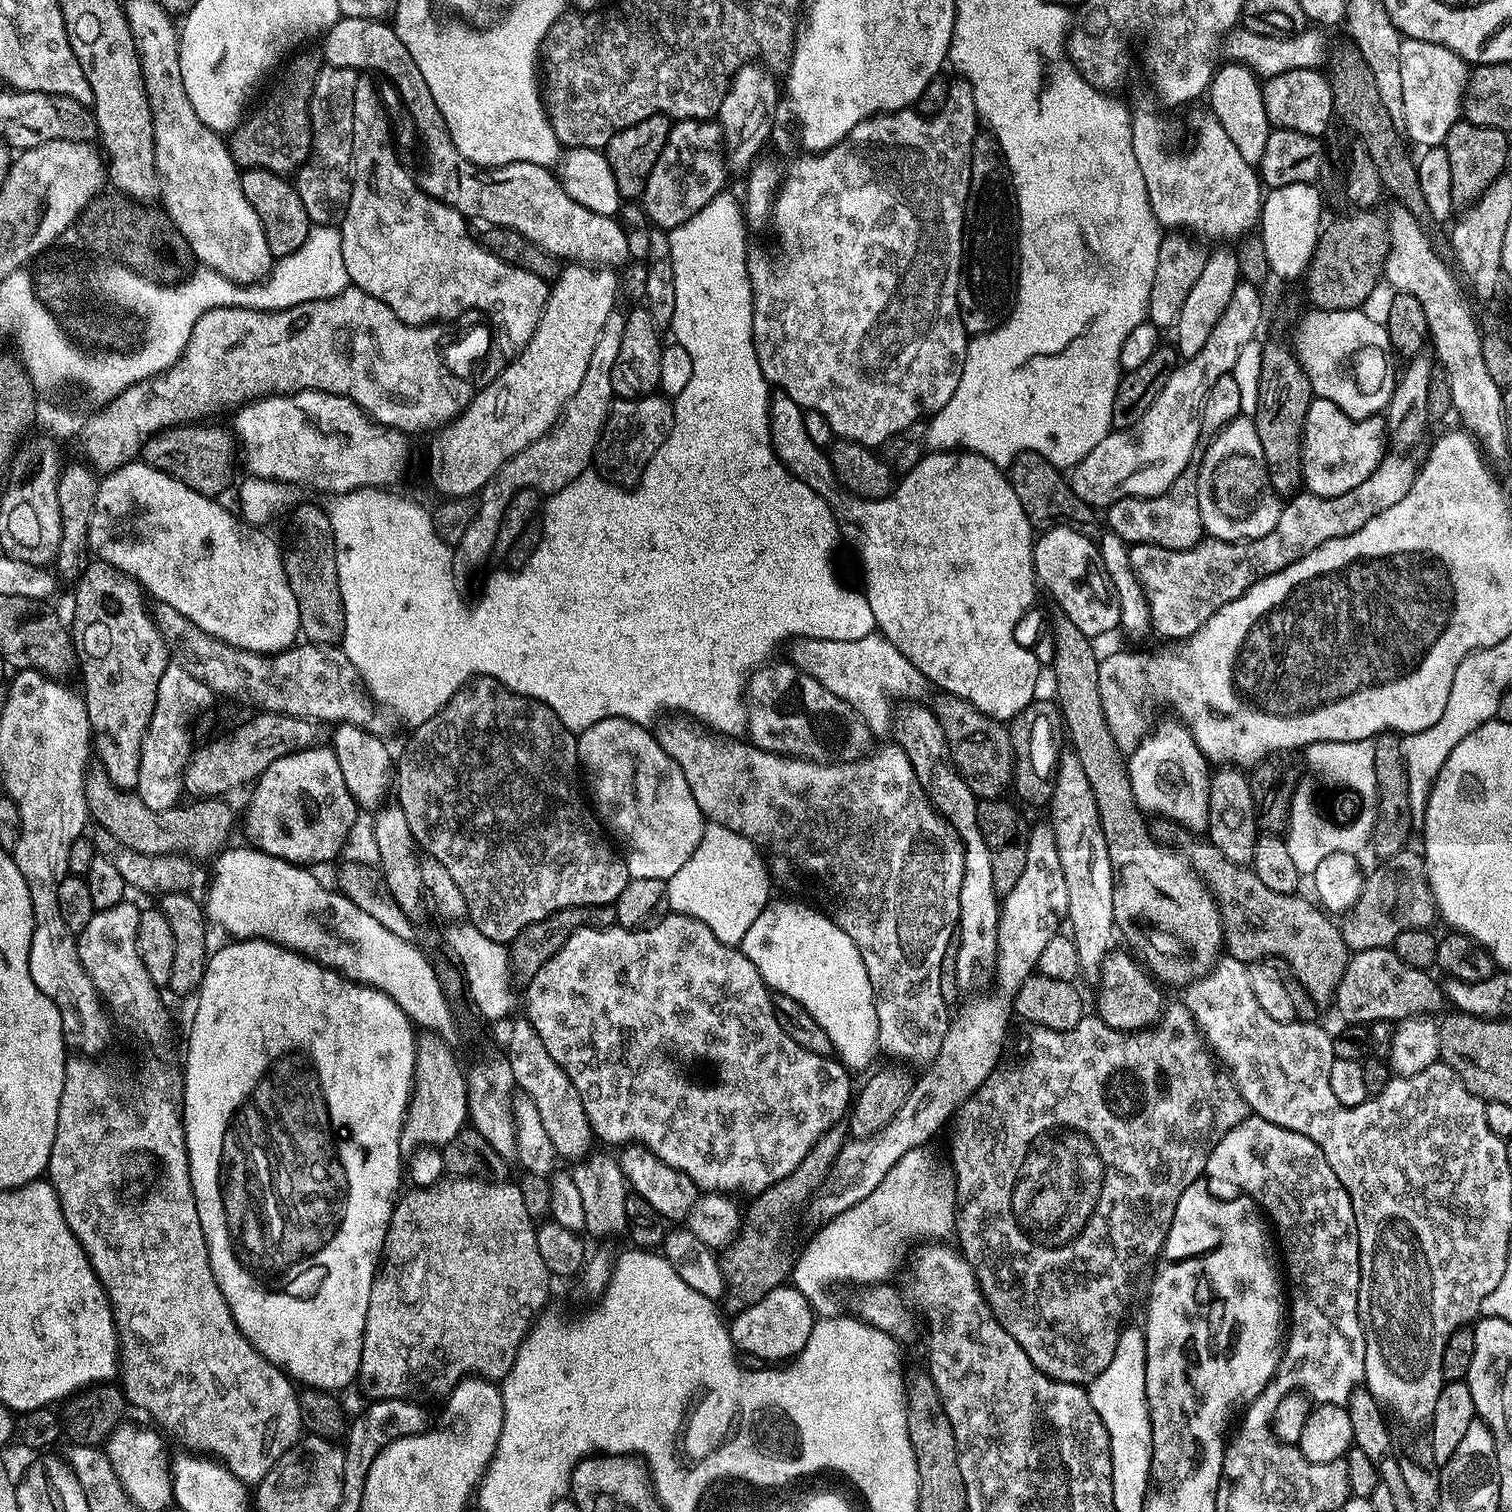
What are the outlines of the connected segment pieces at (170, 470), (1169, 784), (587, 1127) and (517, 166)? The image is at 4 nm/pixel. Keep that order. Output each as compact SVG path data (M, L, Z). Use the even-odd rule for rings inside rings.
M208 422L181 424L156 432L144 444L143 463L162 474L170 474L170 478L178 478L178 482L190 486L190 490L198 490L198 494L219 497L219 492L226 491L232 479L233 484L237 479L238 444L233 433L229 429L228 432L224 428L211 428Z
M1176 724L1173 725L1174 726L1162 728L1158 732L1153 731L1148 737L1145 737L1144 740L1141 741L1139 747L1131 753L1131 756L1129 757L1130 762L1127 761L1126 773L1132 783L1132 793L1134 794L1136 804L1140 807L1141 812L1145 814L1151 814L1151 812L1153 812L1151 814L1153 817L1163 818L1165 820L1174 820L1177 824L1183 826L1183 828L1188 829L1189 832L1193 834L1200 834L1208 827L1208 807L1210 806L1210 790L1208 789L1208 785L1210 783L1210 771L1208 772L1208 768L1210 769L1210 761L1204 757L1202 750L1194 742L1191 732L1182 726Z
M527 1018L520 1021L512 1028L506 1043L510 1070L514 1070L517 1087L528 1092L534 1098L534 1106L538 1106L538 1115L542 1117L542 1126L546 1126L546 1134L554 1146L559 1157L576 1156L584 1158L593 1151L594 1133L590 1118L586 1118L586 1106L582 1106L582 1098L578 1090L574 1090L574 1082L550 1058L550 1050L546 1050L546 1042L538 1038L538 1030L534 1030L532 1023Z
M362 17L341 18L337 24L323 33L324 48L322 56L328 64L342 66L343 68L355 68L367 70L369 73L381 72L390 83L396 87L402 103L408 107L412 120L416 123L416 132L424 143L424 156L428 159L428 173L419 177L420 189L427 196L433 196L438 202L450 206L456 212L460 212L469 221L484 220L485 225L497 224L518 230L530 242L542 246L550 254L554 254L562 262L579 262L593 266L624 266L628 264L630 257L626 246L626 234L620 228L619 219L612 220L603 211L588 209L570 198L563 188L557 173L551 167L534 162L514 162L503 164L497 168L481 168L471 164L454 146L447 128L444 126L442 110L438 110L438 102L434 102L434 94L430 94L430 86L422 79L414 58L410 58L406 46L402 46L402 38L398 38L395 27L383 19L366 19Z

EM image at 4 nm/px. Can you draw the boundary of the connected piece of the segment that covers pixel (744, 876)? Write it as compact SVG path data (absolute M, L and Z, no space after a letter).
M719 826L705 827L698 850L666 881L666 904L673 913L694 916L706 922L723 944L743 945L746 930L770 903L768 868L761 849L746 838Z

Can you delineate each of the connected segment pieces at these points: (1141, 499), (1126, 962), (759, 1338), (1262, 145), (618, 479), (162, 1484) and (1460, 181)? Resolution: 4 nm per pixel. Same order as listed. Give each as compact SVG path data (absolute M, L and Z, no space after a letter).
M1193 462L1178 474L1178 478L1160 496L1131 496L1122 498L1118 502L1109 504L1106 509L1108 524L1111 535L1122 538L1124 543L1131 546L1133 544L1153 544L1162 546L1170 550L1186 550L1192 548L1201 540L1205 539L1206 533L1202 526L1202 514L1198 510L1198 474L1200 473L1199 463Z
M1110 950L1104 956L1098 973L1100 985L1096 988L1094 1008L1095 1015L1099 1016L1106 1026L1125 1032L1133 1032L1154 1024L1166 1004L1166 999L1164 1000L1160 993L1161 985L1139 963L1136 965L1132 961L1133 953L1129 952Z
M781 1286L770 1290L762 1302L731 1317L730 1339L741 1353L764 1360L760 1362L788 1362L806 1346L813 1323L814 1309L806 1297L795 1286Z
M1225 63L1213 73L1209 85L1208 99L1212 106L1213 117L1226 130L1230 142L1238 149L1238 154L1253 166L1259 165L1266 151L1266 141L1271 132L1271 124L1266 118L1263 87L1259 79L1247 67L1241 64Z
M663 395L616 398L604 423L596 447L594 464L607 479L621 485L632 486L646 470L654 450L666 442L672 429L672 404Z
M120 1423L108 1435L106 1441L110 1466L114 1466L114 1474L118 1474L118 1482L122 1482L126 1494L135 1503L137 1500L166 1500L171 1505L174 1500L173 1475L168 1452L164 1449L165 1437L155 1427L139 1428L136 1424L128 1423Z
M1466 119L1457 120L1446 134L1442 147L1450 154L1450 198L1456 210L1473 208L1484 192L1502 175L1508 164L1508 136L1503 128L1487 128Z

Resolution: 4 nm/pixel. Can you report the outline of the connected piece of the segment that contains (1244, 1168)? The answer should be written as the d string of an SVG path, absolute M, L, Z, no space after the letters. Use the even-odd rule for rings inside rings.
M1250 1114L1241 1124L1234 1126L1234 1130L1230 1130L1230 1134L1226 1134L1218 1146L1214 1146L1208 1159L1207 1171L1237 1184L1240 1187L1237 1189L1243 1195L1251 1196L1266 1213L1278 1237L1282 1264L1290 1281L1288 1328L1294 1334L1308 1334L1312 1328L1320 1328L1318 1320L1338 1320L1338 1328L1348 1328L1348 1334L1358 1334L1362 1327L1358 1314L1361 1272L1354 1206L1350 1202L1350 1194L1342 1182L1338 1182L1338 1174L1330 1170L1330 1162L1326 1162L1319 1146L1294 1130L1286 1130L1274 1122L1266 1122L1266 1118Z

